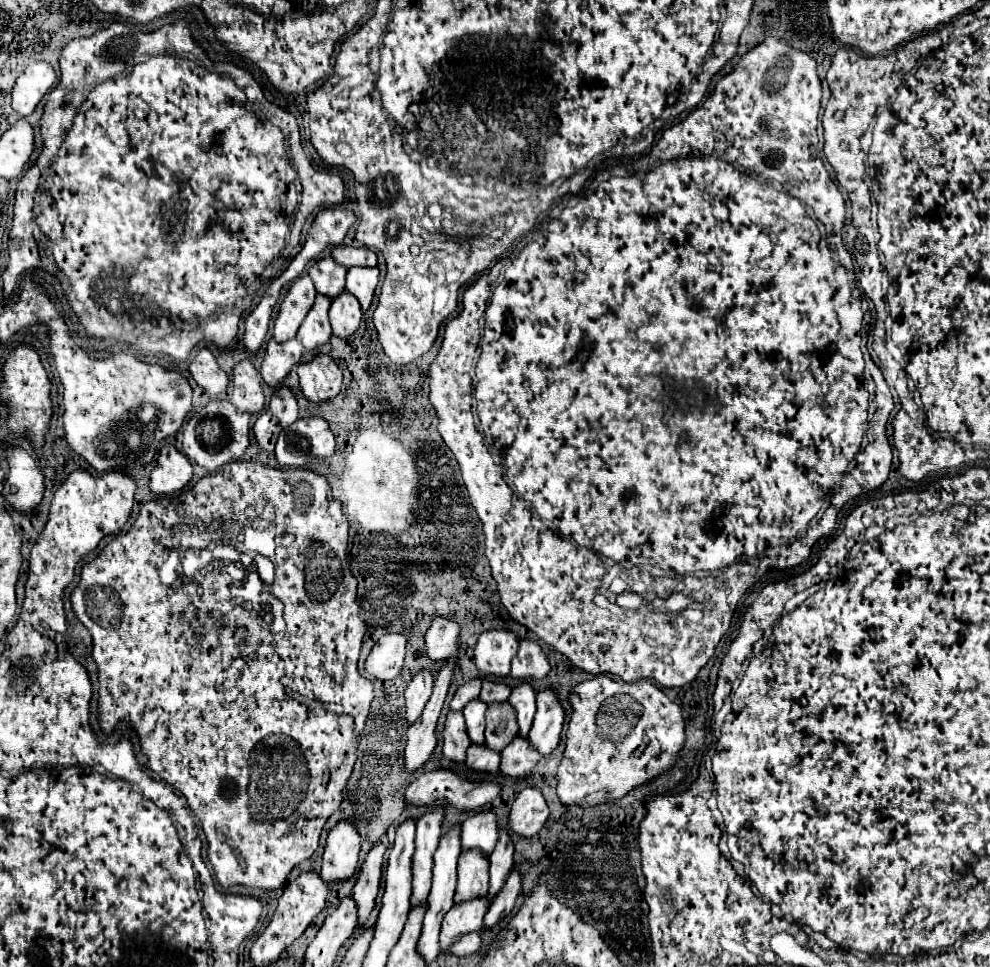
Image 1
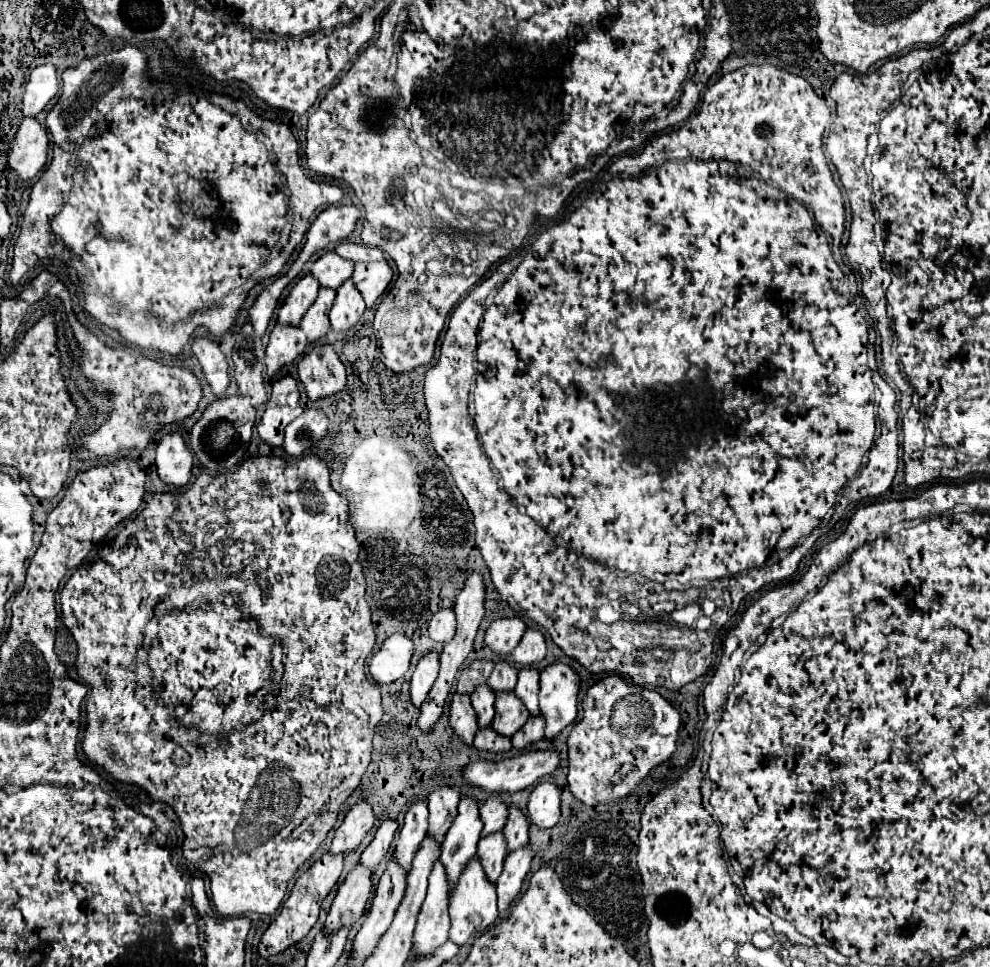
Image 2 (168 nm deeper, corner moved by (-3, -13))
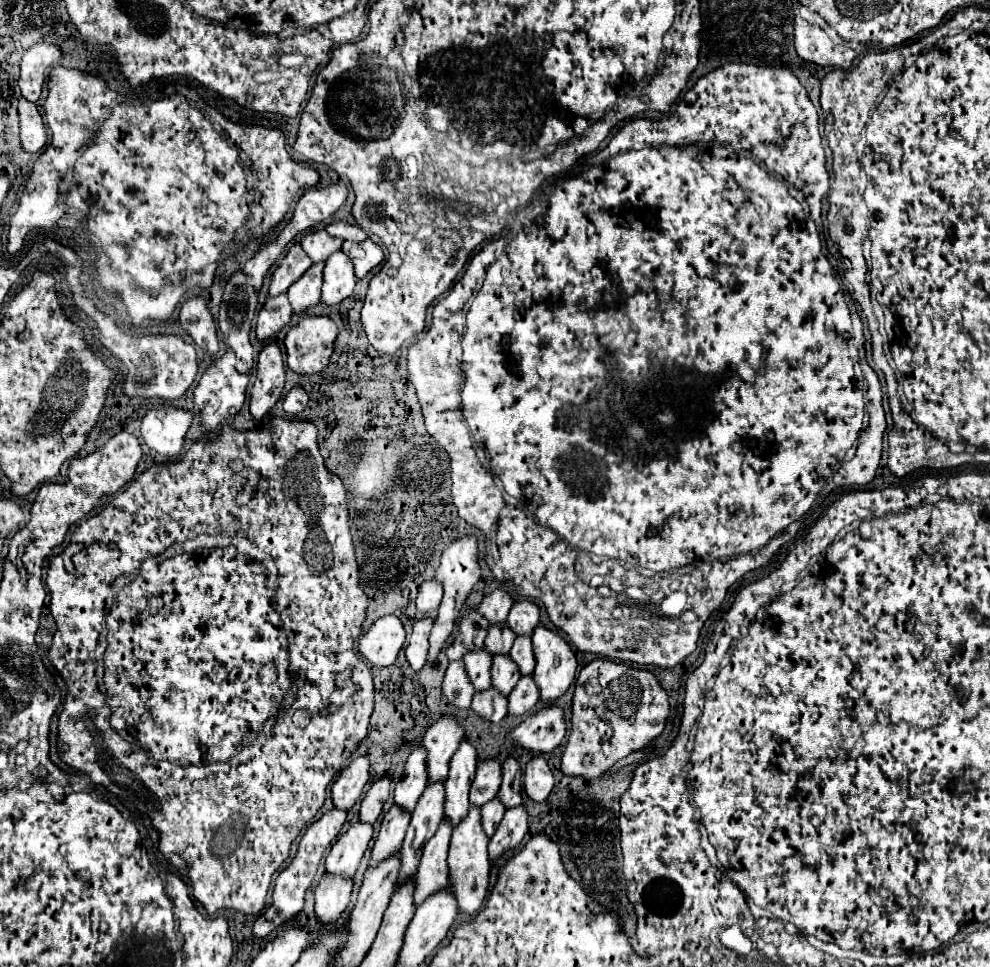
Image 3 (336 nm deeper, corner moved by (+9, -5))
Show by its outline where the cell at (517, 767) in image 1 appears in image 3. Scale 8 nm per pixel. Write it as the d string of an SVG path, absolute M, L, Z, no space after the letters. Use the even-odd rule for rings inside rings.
M520 677L516 689L508 695L508 717L522 717L530 713L540 699L532 677Z

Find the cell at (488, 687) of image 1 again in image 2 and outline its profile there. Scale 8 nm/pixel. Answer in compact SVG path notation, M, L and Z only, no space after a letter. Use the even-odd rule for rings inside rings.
M498 659L494 663L492 675L488 677L488 685L494 691L512 691L516 687L516 675L518 675L518 669L510 661Z

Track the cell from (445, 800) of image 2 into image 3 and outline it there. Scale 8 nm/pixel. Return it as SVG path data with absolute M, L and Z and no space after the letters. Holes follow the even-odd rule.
M452 717L438 719L424 735L422 745L428 751L428 785L436 781L448 779L448 763L452 755L456 753L456 747L460 747L464 739L464 731L460 723Z

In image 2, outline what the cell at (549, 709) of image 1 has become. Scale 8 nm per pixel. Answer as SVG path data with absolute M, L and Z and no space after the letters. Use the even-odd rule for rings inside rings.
M552 663L540 671L540 711L546 717L546 737L554 737L576 719L578 673L564 663Z

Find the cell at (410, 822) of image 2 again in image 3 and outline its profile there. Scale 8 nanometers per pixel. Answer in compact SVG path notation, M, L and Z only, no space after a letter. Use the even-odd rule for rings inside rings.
M416 747L412 751L412 755L406 761L406 771L404 771L404 779L396 785L394 789L394 803L398 807L404 807L404 811L412 813L420 795L426 789L426 749L424 747Z

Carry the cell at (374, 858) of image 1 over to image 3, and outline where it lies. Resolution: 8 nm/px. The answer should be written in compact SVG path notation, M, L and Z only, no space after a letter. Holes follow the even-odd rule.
M380 779L380 781L372 783L366 797L362 799L360 819L364 819L364 823L374 825L382 815L382 807L384 807L388 795L390 795L390 779Z

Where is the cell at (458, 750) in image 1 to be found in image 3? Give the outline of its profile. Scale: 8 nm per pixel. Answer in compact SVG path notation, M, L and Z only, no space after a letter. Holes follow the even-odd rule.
M454 661L448 665L444 681L442 681L442 693L448 699L450 705L458 707L458 709L468 709L472 695L474 695L474 687L468 681L468 675L464 671L464 663L462 661Z

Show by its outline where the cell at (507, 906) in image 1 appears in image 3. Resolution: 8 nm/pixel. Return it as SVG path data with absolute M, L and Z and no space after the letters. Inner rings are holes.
M522 805L508 809L504 819L500 821L494 837L488 843L490 863L504 857L508 851L516 849L516 845L522 843L526 833L528 833L528 813L526 813L526 809Z

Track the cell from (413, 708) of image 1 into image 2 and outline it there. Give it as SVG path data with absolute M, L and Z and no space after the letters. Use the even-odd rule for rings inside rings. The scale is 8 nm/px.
M432 649L428 653L424 653L412 673L412 681L410 681L410 695L412 695L412 703L416 707L420 707L420 703L424 703L432 683L436 681L438 675L438 649Z

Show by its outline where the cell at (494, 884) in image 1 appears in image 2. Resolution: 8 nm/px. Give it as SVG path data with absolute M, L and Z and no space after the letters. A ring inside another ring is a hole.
M510 805L508 811L510 811L510 815L508 815L508 821L504 825L504 835L508 839L508 851L512 851L512 849L528 843L530 821L516 805Z

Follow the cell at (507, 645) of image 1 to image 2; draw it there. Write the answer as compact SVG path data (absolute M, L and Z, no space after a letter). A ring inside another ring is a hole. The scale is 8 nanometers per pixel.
M520 617L496 619L486 629L486 645L500 657L508 657L514 651L516 643L522 639L524 631L526 631L526 625Z

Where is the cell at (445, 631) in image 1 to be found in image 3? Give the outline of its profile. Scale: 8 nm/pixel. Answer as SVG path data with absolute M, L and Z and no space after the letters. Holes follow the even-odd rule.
M426 581L418 589L416 597L416 607L422 615L430 615L432 611L438 611L442 599L442 587L438 581Z

